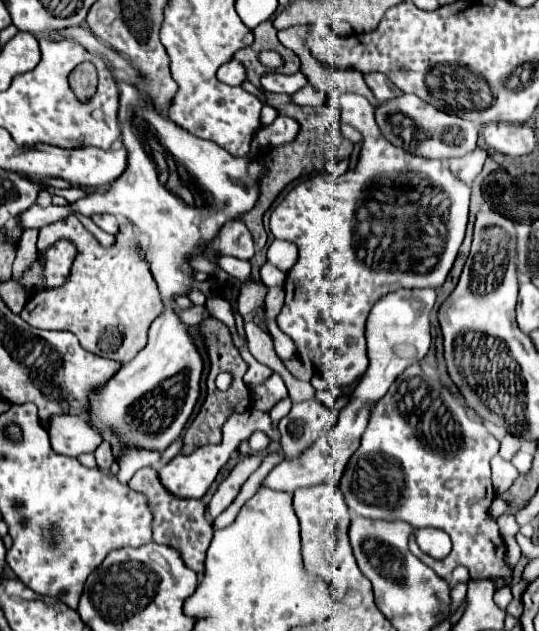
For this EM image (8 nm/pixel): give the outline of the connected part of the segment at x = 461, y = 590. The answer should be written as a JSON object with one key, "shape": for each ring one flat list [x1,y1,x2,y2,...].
{"shape":[[457,583,453,587,453,605,451,605,451,613,455,613,455,609,461,605,461,601,467,595,467,583]]}

